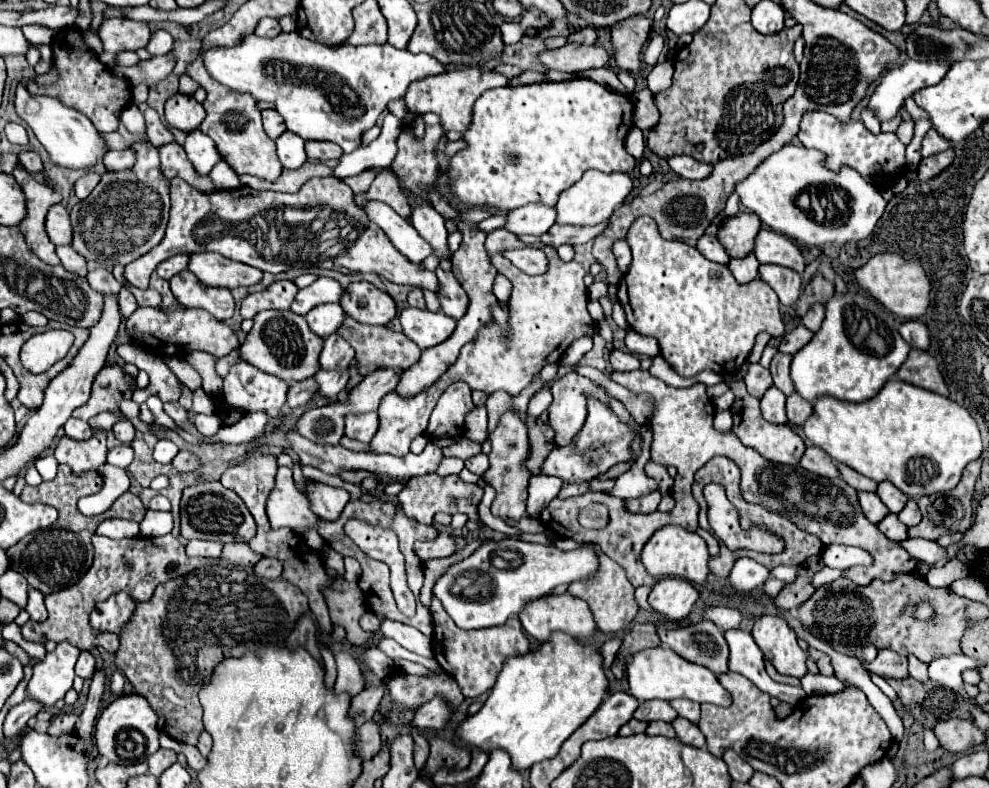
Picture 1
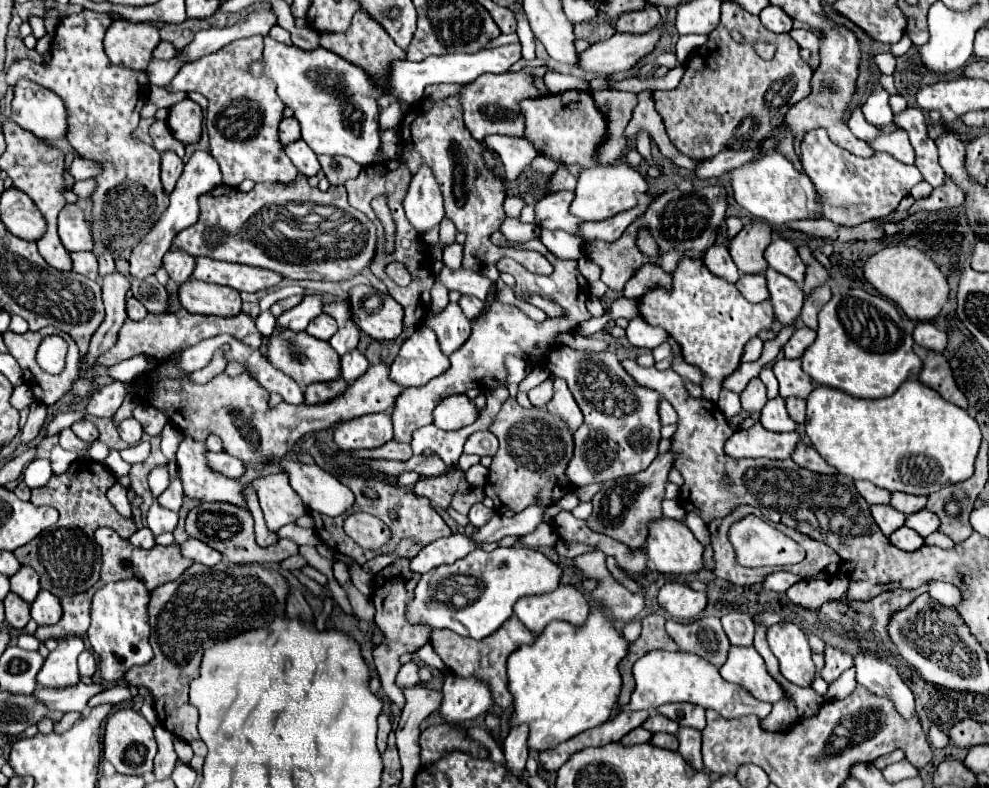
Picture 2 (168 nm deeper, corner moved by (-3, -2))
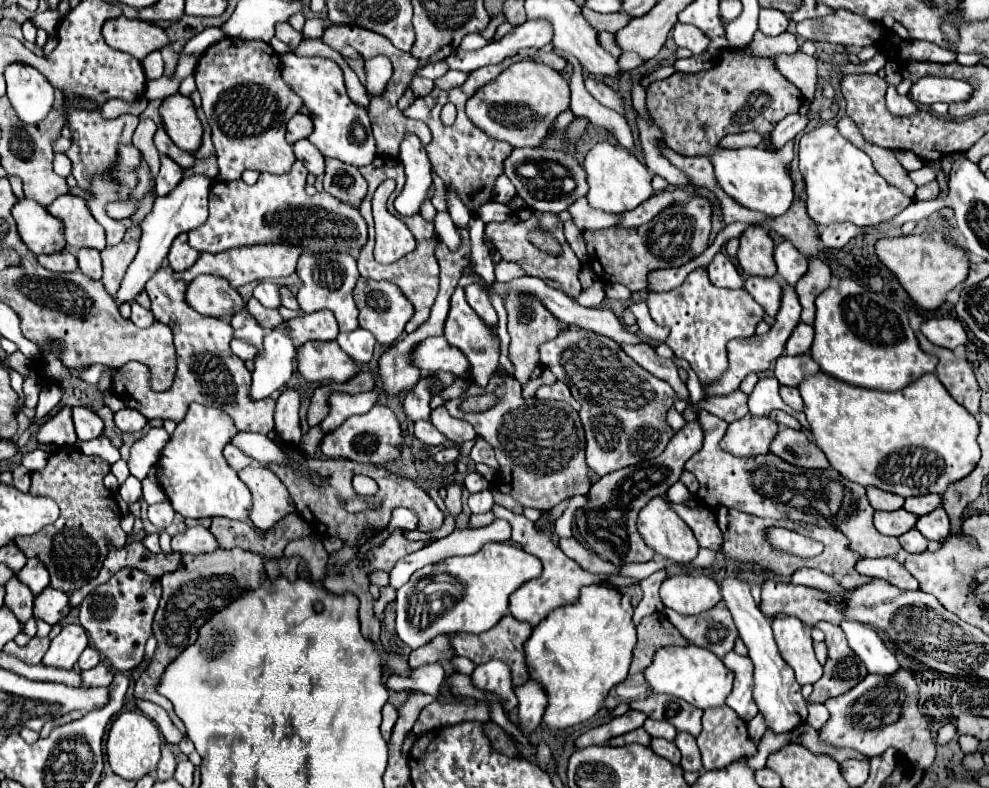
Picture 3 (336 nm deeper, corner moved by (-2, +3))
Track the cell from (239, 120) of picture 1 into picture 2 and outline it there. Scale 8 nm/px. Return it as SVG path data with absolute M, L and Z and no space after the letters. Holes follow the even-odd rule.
M262 37L234 41L194 63L186 63L166 87L170 91L198 91L208 99L206 129L210 135L210 153L220 165L224 183L230 187L240 185L244 179L256 183L292 183L298 177L298 169L286 157L278 139L278 125L286 105L278 99L276 87L266 75L250 75L250 63L262 59L262 51Z

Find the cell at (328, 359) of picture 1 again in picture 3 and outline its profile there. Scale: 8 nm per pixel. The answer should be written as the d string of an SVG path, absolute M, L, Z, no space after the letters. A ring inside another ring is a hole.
M301 254L297 264L297 274L303 282L303 286L297 292L297 302L303 312L313 312L313 298L317 310L331 310L339 322L339 332L351 332L357 330L357 306L353 302L353 288L359 278L357 262L351 254Z

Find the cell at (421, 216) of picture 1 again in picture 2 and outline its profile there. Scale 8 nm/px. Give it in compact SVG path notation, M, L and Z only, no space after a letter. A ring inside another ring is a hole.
M422 163L418 173L412 175L408 193L402 201L406 219L414 225L418 233L426 233L444 219L442 191L432 175L432 171Z

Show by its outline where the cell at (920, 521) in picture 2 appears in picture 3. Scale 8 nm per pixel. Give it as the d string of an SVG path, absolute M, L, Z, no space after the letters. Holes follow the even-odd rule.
M937 508L925 516L921 516L915 524L915 528L927 538L941 542L949 534L949 516L943 508Z

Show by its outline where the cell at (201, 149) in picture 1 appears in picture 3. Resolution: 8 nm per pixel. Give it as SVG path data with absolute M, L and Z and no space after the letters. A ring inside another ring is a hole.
M193 174L183 178L173 192L169 192L163 198L155 198L151 212L145 216L145 220L141 222L141 238L139 238L139 250L137 256L133 258L133 262L129 264L129 270L121 282L121 288L117 292L115 302L133 302L133 298L145 288L147 280L159 270L163 258L167 256L171 242L187 230L193 230L197 226L201 226L207 220L207 196L211 190L213 178L205 176L205 174Z

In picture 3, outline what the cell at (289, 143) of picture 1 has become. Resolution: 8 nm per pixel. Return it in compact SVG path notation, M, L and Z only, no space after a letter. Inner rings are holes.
M297 140L293 144L293 152L295 152L295 158L299 162L303 162L303 166L311 174L315 174L315 176L323 174L323 170L325 170L325 158L323 158L323 154L309 140Z

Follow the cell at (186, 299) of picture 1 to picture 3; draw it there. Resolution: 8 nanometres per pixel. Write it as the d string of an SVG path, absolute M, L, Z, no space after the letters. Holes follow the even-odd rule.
M199 276L187 284L185 292L187 304L205 316L233 316L241 308L245 308L245 300L239 292L225 282L225 278L217 276Z

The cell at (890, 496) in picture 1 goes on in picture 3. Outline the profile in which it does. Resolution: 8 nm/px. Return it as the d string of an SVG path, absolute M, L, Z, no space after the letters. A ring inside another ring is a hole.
M925 494L925 496L909 496L909 498L905 498L903 508L917 514L917 516L923 516L923 514L929 514L931 510L935 510L939 504L941 504L939 494Z

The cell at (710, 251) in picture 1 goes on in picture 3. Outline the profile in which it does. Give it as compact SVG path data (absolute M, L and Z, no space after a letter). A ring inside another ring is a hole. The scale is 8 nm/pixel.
M719 252L711 260L711 264L707 266L707 272L715 286L721 286L721 288L741 288L743 286L743 276L737 272L735 262L723 252Z

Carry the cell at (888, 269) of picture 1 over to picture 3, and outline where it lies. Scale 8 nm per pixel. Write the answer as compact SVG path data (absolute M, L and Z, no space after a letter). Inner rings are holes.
M925 232L911 236L881 238L875 244L875 254L881 264L897 278L911 300L923 310L937 310L945 304L947 292L967 278L969 260L963 248L953 246L941 232Z

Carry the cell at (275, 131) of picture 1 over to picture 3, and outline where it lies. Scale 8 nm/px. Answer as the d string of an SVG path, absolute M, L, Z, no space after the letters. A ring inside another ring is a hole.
M295 114L289 122L287 122L287 142L293 144L301 138L307 138L307 134L311 134L313 126L311 126L311 118L307 114Z

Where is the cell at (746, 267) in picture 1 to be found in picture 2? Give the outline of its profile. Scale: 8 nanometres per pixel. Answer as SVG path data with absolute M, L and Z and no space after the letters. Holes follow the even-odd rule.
M742 275L736 287L750 303L762 303L770 297L764 275Z

